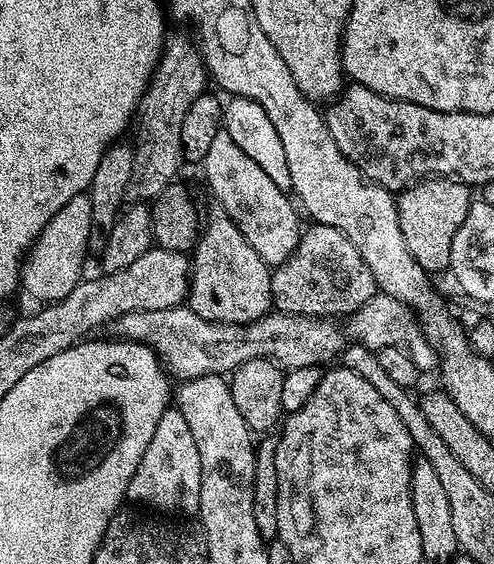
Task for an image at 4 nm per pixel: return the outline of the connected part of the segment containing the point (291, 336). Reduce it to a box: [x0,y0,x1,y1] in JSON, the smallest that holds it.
[112,293,440,380]

